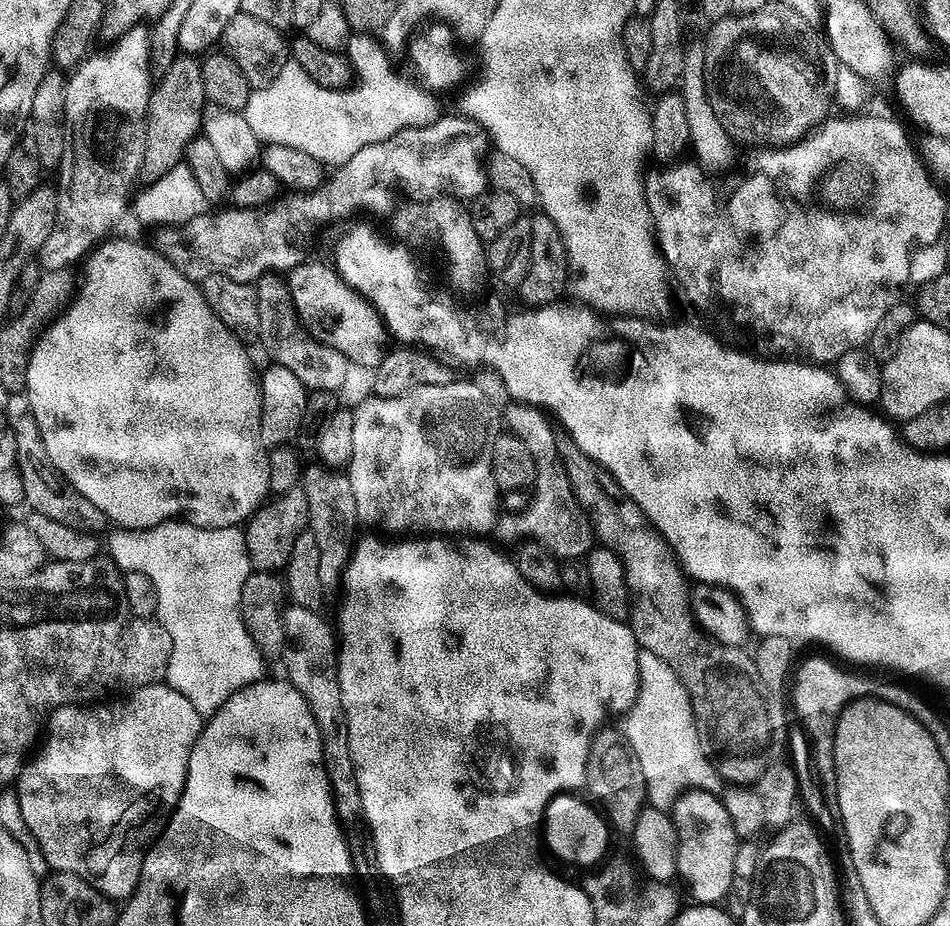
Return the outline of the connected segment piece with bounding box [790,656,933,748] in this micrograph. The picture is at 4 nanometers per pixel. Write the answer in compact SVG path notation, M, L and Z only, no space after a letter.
M820 656L806 661L799 668L800 665L794 672L796 685L791 685L790 700L792 704L796 703L796 712L800 715L805 730L808 731L810 748L820 748L820 744L828 744L828 736L834 736L836 733L836 725L832 720L838 722L840 717L836 713L836 708L842 711L854 700L875 697L906 710L913 718L924 716L924 720L928 720L928 709L933 706L927 699L919 700L908 688L899 688L896 684L883 684L880 680L867 680L864 676L851 676L850 673L843 672L838 665L831 664Z

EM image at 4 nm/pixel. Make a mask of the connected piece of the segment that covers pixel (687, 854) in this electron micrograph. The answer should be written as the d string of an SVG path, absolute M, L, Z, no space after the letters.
M689 789L683 795L681 795L679 799L676 800L676 803L673 804L672 807L672 817L674 819L674 824L676 826L677 836L678 836L677 875L679 876L679 879L682 878L684 880L689 892L693 896L691 899L693 901L696 901L697 903L702 903L702 904L718 904L725 899L726 895L728 894L731 888L731 882L733 880L733 874L734 874L733 872L734 860L738 855L738 848L740 845L740 838L735 830L733 820L731 819L731 816L726 808L725 801L721 797L716 798L715 796L716 796L715 793L712 793L707 789Z

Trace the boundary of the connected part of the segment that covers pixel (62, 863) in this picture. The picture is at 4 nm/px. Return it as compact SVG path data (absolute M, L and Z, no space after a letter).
M166 682L138 688L127 698L117 700L120 701L117 704L110 705L109 708L104 705L104 702L100 702L95 706L63 704L61 708L54 709L46 721L46 735L42 740L44 749L36 757L33 755L21 768L20 775L16 777L14 791L18 794L18 802L22 806L22 818L26 818L26 826L30 826L34 838L38 838L38 846L42 846L42 854L46 858L49 869L52 872L74 874L85 880L90 886L97 888L109 900L123 902L131 896L133 890L138 886L138 878L142 874L144 853L148 851L152 841L160 835L160 831L168 823L169 816L172 815L176 803L180 800L188 773L190 754L194 750L196 740L202 731L202 718L198 714L198 710L194 710L190 698L186 698Z

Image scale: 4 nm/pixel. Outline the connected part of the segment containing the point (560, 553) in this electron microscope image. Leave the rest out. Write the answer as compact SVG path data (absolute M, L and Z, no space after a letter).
M508 402L508 405L502 408L502 420L507 431L526 442L526 450L530 450L536 463L536 483L531 493L532 505L521 514L516 528L520 531L521 541L540 544L561 561L578 560L587 557L592 551L594 533L584 509L572 492L567 467L561 463L562 452L560 456L556 449L556 432L542 413L544 412L535 404Z

